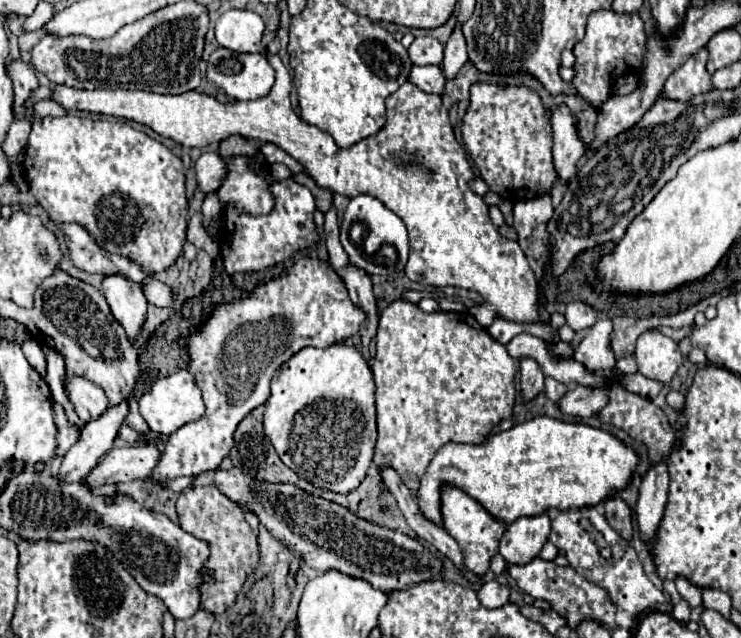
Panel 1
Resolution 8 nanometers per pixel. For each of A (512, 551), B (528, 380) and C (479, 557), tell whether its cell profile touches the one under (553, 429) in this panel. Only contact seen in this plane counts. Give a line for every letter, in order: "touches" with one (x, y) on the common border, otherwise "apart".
A: touches (526, 516)
B: apart
C: touches (470, 497)

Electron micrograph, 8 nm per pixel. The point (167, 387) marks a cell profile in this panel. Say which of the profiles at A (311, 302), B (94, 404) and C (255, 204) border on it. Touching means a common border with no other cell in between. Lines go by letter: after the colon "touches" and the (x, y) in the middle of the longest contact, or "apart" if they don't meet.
A: touches (202, 399)
B: apart
C: apart

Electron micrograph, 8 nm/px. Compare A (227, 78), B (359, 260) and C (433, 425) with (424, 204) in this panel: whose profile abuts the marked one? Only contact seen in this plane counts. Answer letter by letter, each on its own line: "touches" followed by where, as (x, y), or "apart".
A: touches (270, 88)
B: touches (396, 215)
C: touches (477, 321)

